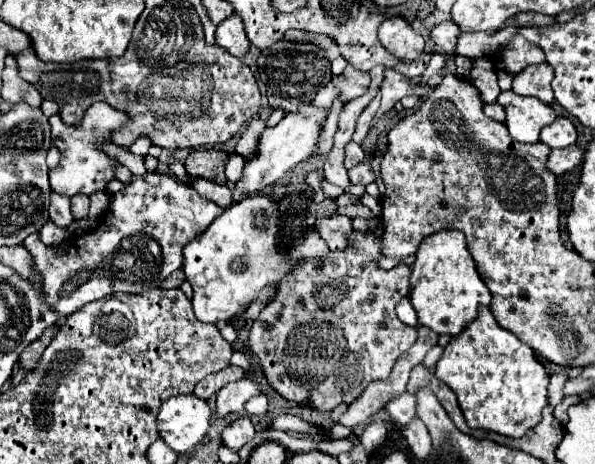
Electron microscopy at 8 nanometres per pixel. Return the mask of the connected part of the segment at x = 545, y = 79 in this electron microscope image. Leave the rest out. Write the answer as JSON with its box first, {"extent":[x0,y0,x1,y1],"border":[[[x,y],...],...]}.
{"extent":[513,64,553,104],"border":[[[535,64],[525,68],[513,78],[513,92],[521,96],[535,96],[545,104],[553,102],[553,90],[551,90],[553,70],[549,64]]]}

